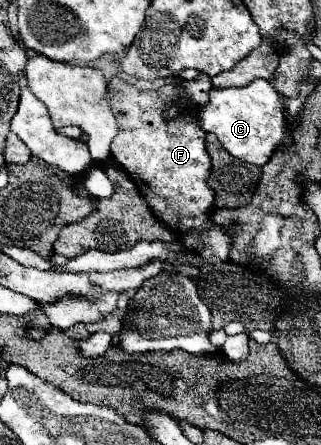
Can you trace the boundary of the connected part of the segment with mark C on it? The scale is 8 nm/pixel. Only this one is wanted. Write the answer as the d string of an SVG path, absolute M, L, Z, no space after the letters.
M255 79L251 85L245 87L229 87L229 89L211 89L209 103L197 111L199 125L207 131L217 135L219 143L231 153L233 157L263 167L271 155L291 145L291 133L285 121L285 99L269 81Z

